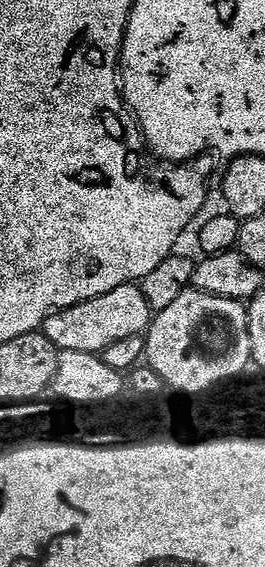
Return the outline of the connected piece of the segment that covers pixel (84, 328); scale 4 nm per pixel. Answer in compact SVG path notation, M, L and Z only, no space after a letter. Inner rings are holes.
M138 283L117 286L101 298L81 302L72 308L64 308L48 316L41 329L56 346L64 352L94 352L102 354L105 346L121 338L143 336L150 328L153 313Z

